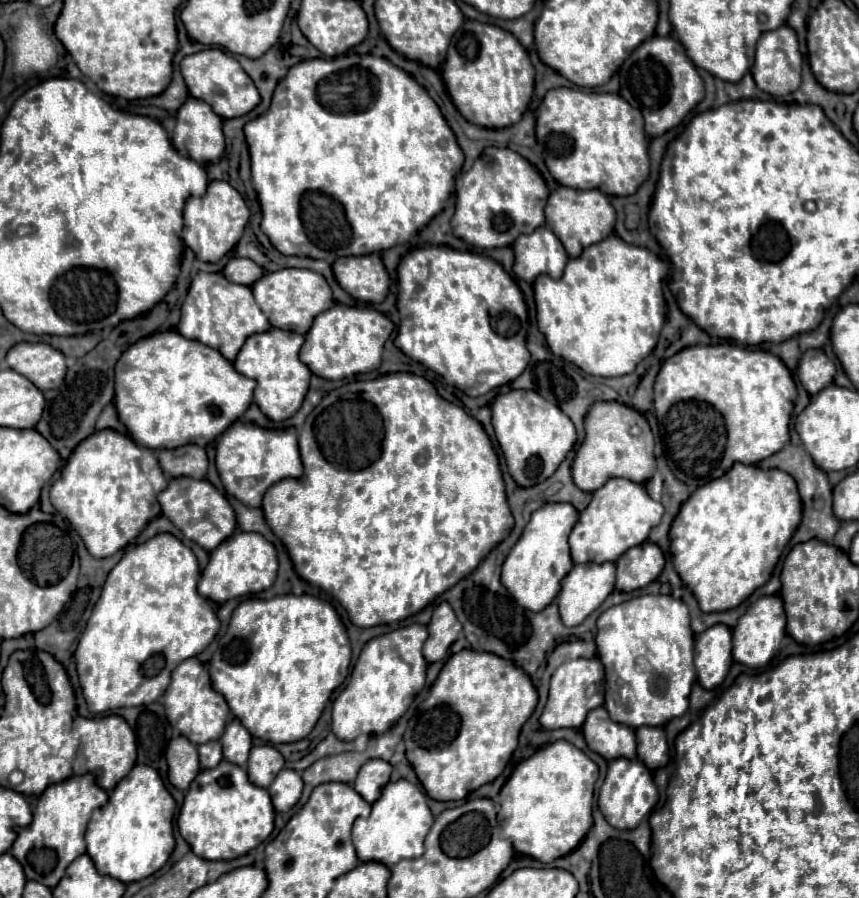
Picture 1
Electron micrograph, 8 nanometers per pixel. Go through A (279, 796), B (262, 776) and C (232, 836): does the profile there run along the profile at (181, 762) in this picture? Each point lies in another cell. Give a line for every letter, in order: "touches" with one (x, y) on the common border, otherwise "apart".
A: apart
B: apart
C: touches (192, 780)

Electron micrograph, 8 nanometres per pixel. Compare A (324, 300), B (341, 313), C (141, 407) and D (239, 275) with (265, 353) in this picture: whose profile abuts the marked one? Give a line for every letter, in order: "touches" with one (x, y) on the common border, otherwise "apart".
A: touches (288, 330)
B: touches (301, 360)
C: touches (246, 376)
D: apart

